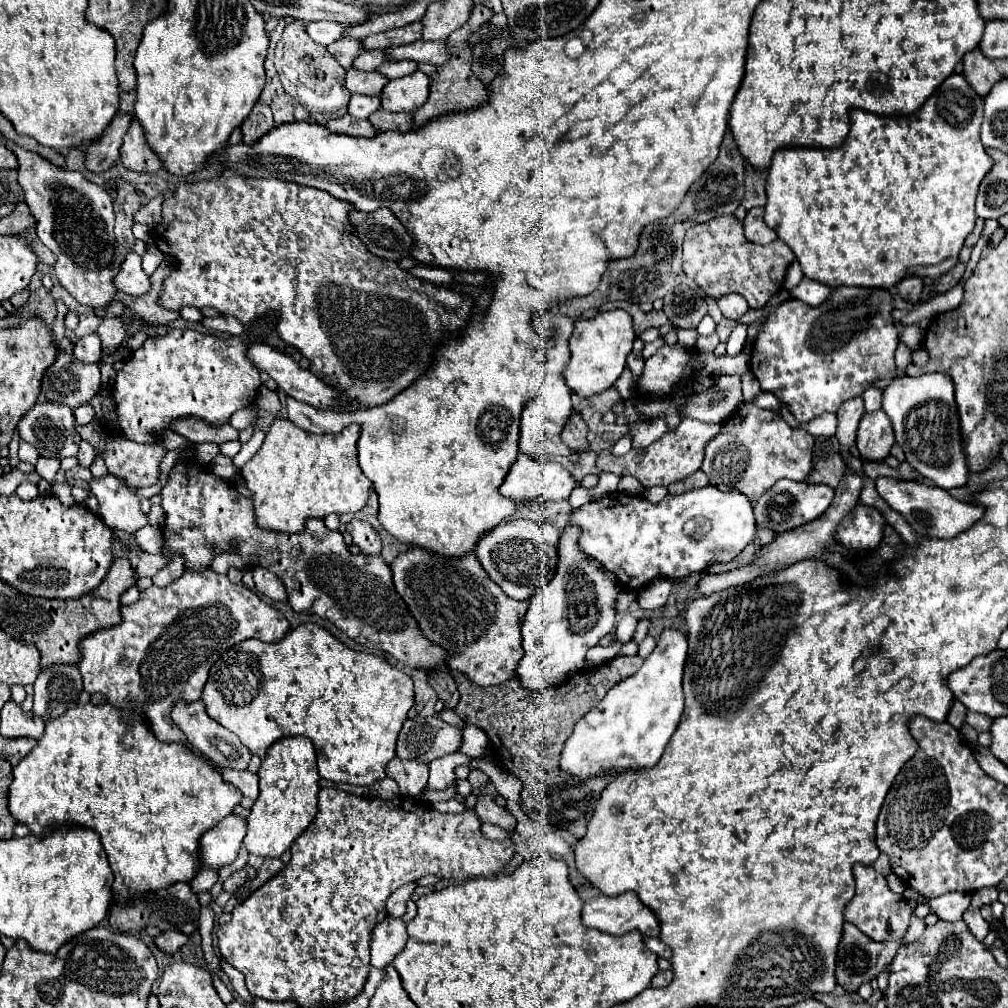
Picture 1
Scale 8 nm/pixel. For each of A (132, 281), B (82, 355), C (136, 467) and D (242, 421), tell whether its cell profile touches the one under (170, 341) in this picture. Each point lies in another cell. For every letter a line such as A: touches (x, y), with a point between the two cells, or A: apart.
A: apart
B: apart
C: touches (131, 439)
D: touches (239, 409)

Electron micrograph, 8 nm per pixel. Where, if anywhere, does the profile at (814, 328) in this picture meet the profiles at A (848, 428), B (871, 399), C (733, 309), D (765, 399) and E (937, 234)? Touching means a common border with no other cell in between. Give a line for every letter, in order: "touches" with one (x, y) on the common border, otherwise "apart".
A: touches (847, 400)
B: touches (867, 387)
C: apart
D: touches (772, 393)
E: touches (882, 287)

